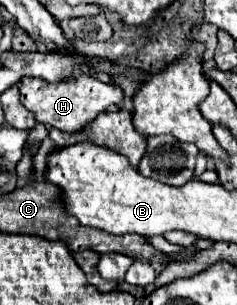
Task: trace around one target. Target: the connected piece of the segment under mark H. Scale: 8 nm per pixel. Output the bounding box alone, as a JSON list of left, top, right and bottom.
[21,75,123,133]

